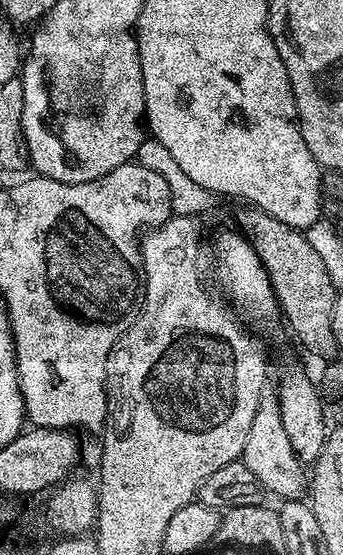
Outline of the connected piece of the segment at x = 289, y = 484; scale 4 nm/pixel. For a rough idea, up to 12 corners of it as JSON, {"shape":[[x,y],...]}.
{"shape":[[260,395],[242,460],[265,494],[295,501],[306,465],[282,427],[280,398]]}

